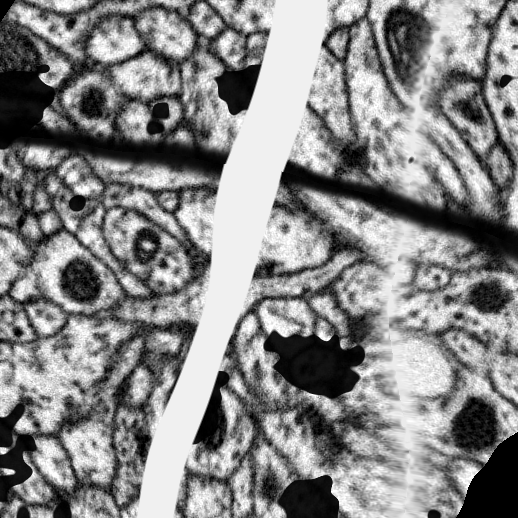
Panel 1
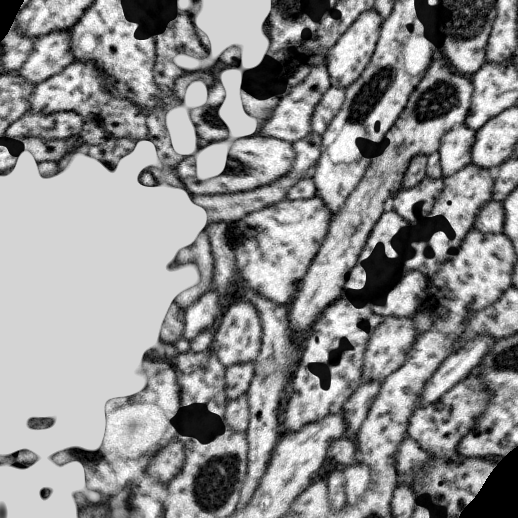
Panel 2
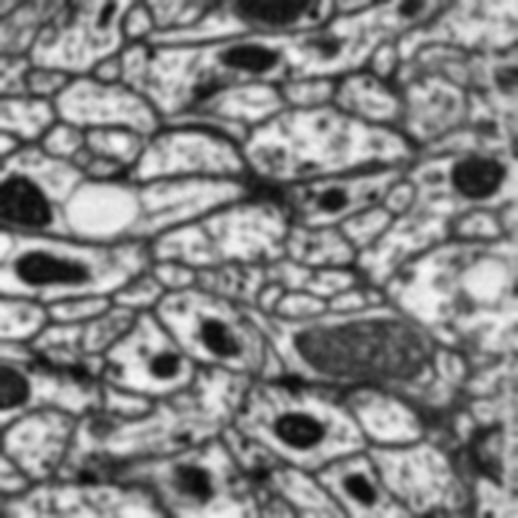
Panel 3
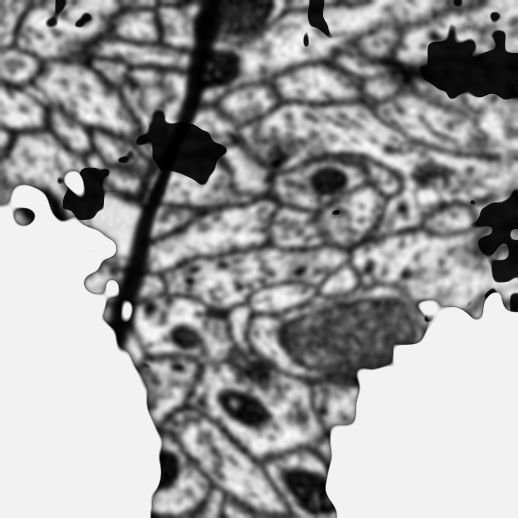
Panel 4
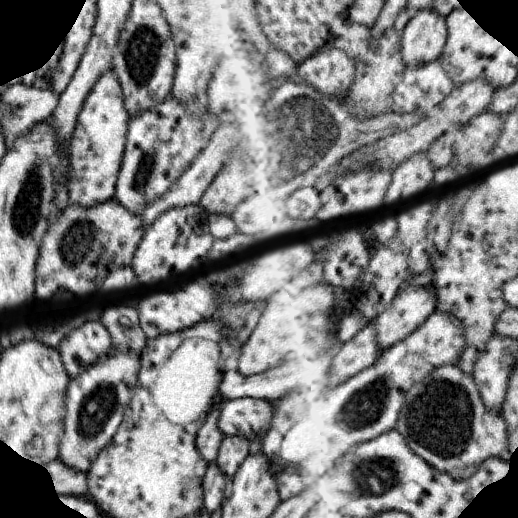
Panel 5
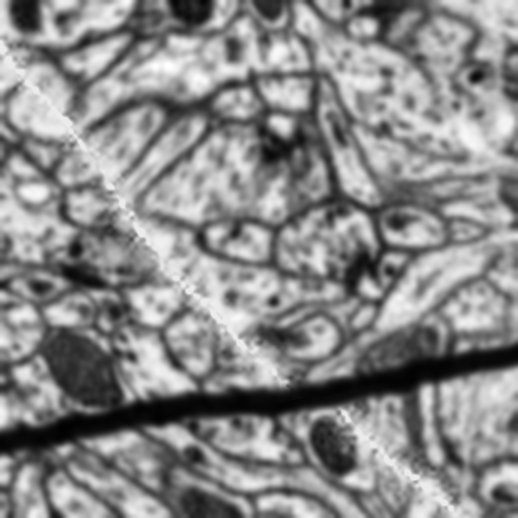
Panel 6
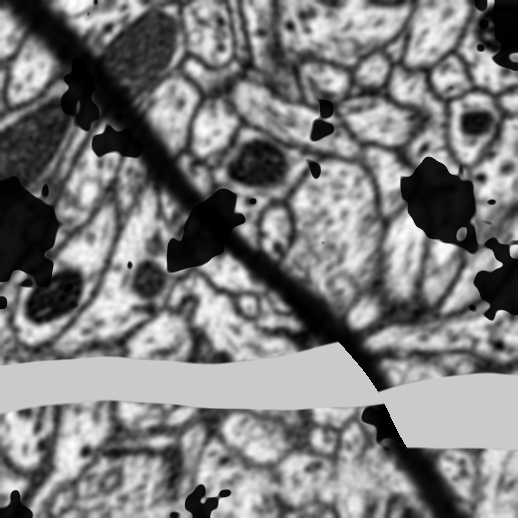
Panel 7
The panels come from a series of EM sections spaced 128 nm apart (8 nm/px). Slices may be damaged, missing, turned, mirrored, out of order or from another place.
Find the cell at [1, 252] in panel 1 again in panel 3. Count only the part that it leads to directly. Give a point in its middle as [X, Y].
[35, 442]

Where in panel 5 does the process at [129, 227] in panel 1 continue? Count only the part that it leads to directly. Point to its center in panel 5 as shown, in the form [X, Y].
[170, 254]

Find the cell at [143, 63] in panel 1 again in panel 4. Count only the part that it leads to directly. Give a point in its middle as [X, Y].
[72, 136]

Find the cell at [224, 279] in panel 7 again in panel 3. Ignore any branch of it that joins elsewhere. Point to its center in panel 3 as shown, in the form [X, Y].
[297, 305]

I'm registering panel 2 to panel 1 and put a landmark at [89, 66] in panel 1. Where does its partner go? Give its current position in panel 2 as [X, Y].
[460, 93]

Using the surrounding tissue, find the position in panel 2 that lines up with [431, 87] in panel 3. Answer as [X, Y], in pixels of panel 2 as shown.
[303, 498]

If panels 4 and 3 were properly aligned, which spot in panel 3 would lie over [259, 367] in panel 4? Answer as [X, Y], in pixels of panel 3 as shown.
[292, 379]

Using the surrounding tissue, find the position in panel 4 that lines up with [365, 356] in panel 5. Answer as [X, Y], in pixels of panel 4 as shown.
[233, 101]

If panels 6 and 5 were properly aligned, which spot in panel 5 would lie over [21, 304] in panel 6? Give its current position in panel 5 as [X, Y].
[64, 406]

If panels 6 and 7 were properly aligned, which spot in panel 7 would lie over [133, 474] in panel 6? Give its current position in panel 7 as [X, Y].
[51, 82]

